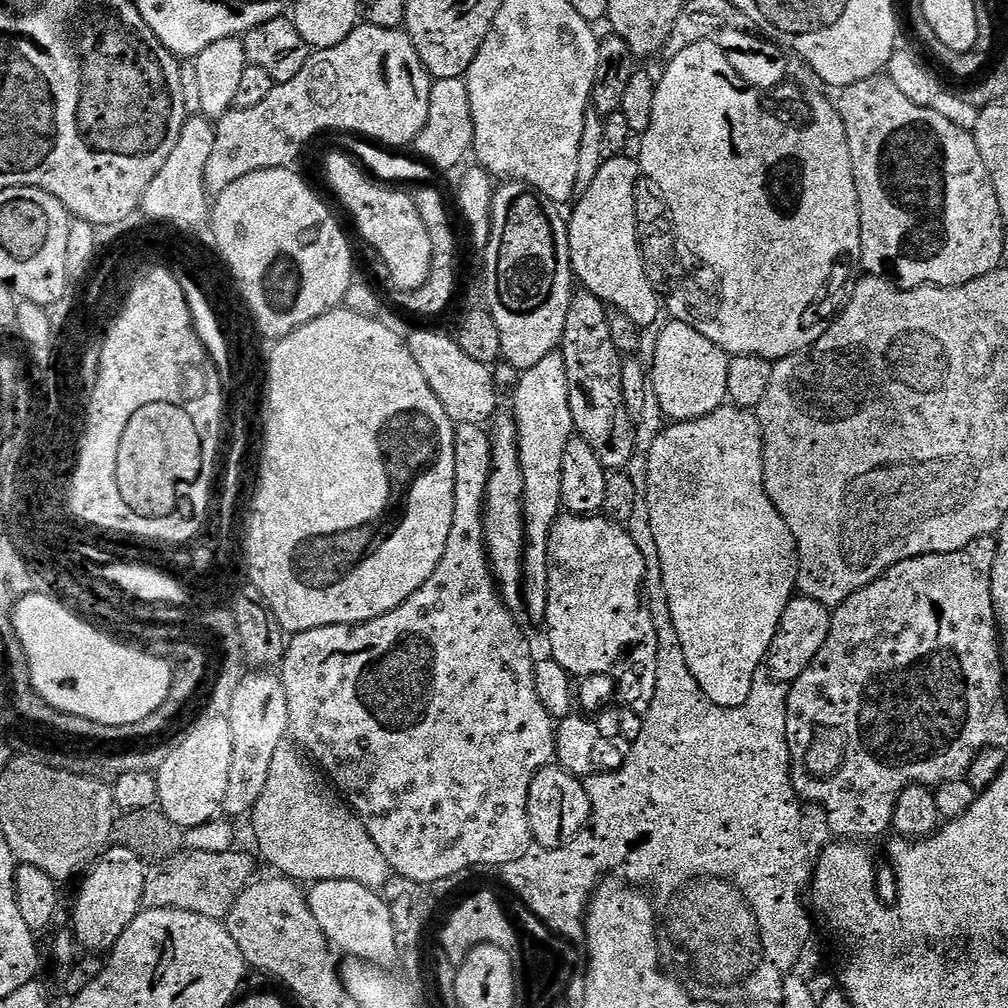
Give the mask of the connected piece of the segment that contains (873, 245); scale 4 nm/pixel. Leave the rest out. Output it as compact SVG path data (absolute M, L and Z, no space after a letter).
M884 74L871 76L862 82L854 82L849 88L843 89L839 96L838 111L840 119L844 122L846 138L850 146L854 182L860 203L860 251L858 256L859 259L864 259L865 269L863 271L874 276L889 276L902 288L922 288L925 286L956 288L974 278L982 278L986 274L997 271L1002 264L1003 242L1006 239L1006 233L1004 233L1006 218L1000 212L998 194L994 194L994 186L990 182L986 162L982 162L982 154L978 154L975 135L954 126L954 122L942 118L942 114L935 112L932 107L923 108L910 102L910 98L906 98L906 94L902 94L902 90L898 90L898 86L894 86L894 82Z

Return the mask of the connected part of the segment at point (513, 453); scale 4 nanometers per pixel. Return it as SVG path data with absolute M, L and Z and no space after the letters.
M508 414L497 415L491 425L490 435L492 438L492 473L490 482L486 486L486 498L484 499L484 533L488 543L488 563L492 565L492 575L496 577L496 583L505 604L509 609L516 610L522 604L522 585L524 583L522 574L524 565L524 479L516 445L515 419Z

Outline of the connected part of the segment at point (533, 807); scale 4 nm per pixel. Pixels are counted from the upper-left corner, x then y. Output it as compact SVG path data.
M559 766L538 770L530 782L528 821L533 841L542 848L560 848L574 839L592 819L592 803L585 781Z

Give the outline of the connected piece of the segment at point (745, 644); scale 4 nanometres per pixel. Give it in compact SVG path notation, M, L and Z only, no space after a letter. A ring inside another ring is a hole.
M725 406L697 420L682 420L669 423L650 450L650 458L648 459L648 501L650 502L650 526L654 529L654 543L658 546L658 558L662 558L662 582L666 586L666 598L670 602L670 618L674 622L674 630L678 630L678 642L682 642L682 654L686 654L686 666L690 666L690 674L694 674L698 686L702 686L702 694L706 694L706 698L710 698L710 702L714 702L723 708L742 706L750 694L757 672L761 671L762 665L767 661L768 651L774 642L774 634L778 630L778 622L782 622L782 614L786 610L786 606L794 599L798 592L796 586L796 577L798 575L796 540L790 534L790 526L786 526L782 514L778 514L774 502L770 502L770 498L766 494L766 486L764 485L764 435L762 434L760 419L756 416L755 411L735 406Z

